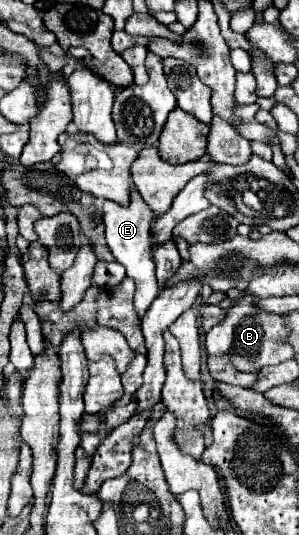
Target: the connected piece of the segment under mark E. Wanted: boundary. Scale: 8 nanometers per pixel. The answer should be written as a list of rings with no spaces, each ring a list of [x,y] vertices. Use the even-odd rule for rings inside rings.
[[[134,189],[128,207],[116,205],[114,201],[104,201],[102,215],[104,215],[102,219],[104,219],[104,227],[106,227],[106,245],[108,245],[110,253],[114,255],[114,259],[126,267],[126,275],[130,279],[134,279],[134,283],[136,283],[134,309],[138,313],[138,317],[142,319],[144,313],[148,311],[148,307],[152,305],[152,301],[160,295],[158,281],[156,281],[156,267],[152,261],[152,239],[150,239],[152,217],[150,217],[150,209],[146,209],[142,197],[138,197],[138,191]]]

